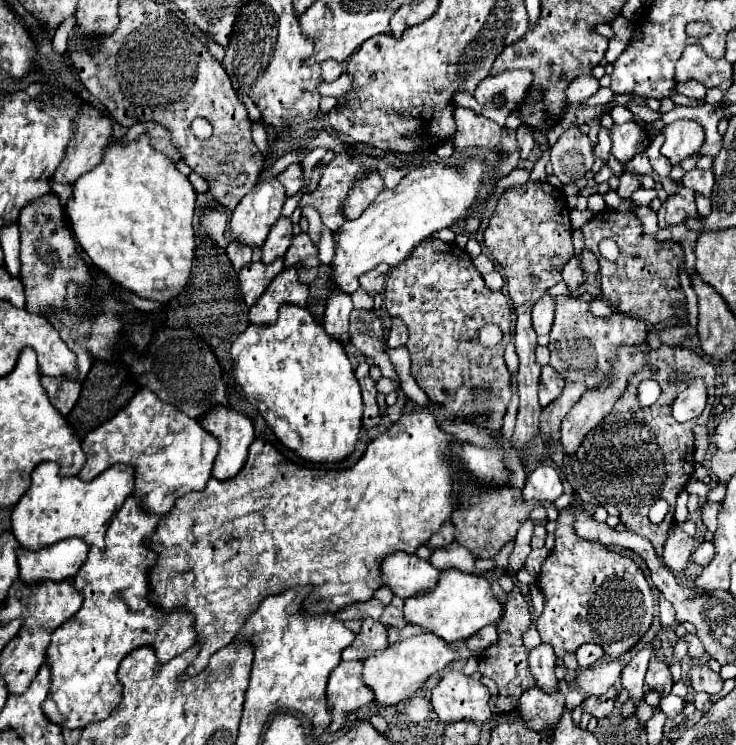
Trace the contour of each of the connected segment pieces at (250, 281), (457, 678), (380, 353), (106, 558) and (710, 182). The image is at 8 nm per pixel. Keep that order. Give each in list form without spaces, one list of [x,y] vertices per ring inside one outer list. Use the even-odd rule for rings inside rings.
[[[276,259],[270,265],[264,265],[264,263],[248,263],[240,271],[240,275],[238,275],[240,291],[244,295],[244,303],[248,303],[248,307],[254,307],[256,305],[256,299],[260,299],[260,295],[268,287],[268,283],[280,271],[284,271],[284,261],[282,259]]]
[[[458,669],[448,671],[432,689],[432,707],[442,723],[474,721],[484,725],[492,719],[488,689]]]
[[[354,309],[350,315],[350,343],[370,357],[382,371],[384,377],[400,383],[394,365],[388,359],[388,345],[384,339],[384,327],[382,321],[376,317],[374,311]]]
[[[128,497],[122,509],[112,519],[112,523],[108,525],[108,531],[104,535],[104,547],[90,547],[86,563],[74,577],[74,587],[78,589],[78,593],[84,595],[84,603],[72,619],[68,619],[52,633],[52,641],[46,651],[46,663],[52,671],[52,685],[46,701],[42,703],[42,711],[50,723],[56,723],[66,729],[84,729],[90,723],[104,721],[120,703],[120,683],[116,671],[120,661],[130,651],[144,645],[152,645],[158,663],[164,665],[170,659],[182,655],[188,647],[192,647],[196,637],[192,615],[188,615],[186,611],[172,611],[166,615],[164,611],[158,611],[154,605],[150,605],[146,599],[148,571],[156,563],[156,555],[150,549],[146,549],[142,541],[144,537],[150,537],[154,533],[160,519],[160,515],[144,513],[136,497]]]
[[[692,169],[692,171],[686,171],[682,185],[688,187],[688,189],[694,189],[696,193],[700,193],[704,197],[710,197],[712,187],[714,187],[714,175],[712,175],[712,171]]]

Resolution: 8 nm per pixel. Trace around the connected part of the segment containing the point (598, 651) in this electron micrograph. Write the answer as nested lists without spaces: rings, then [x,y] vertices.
[[[584,643],[578,651],[576,651],[576,659],[578,659],[578,665],[584,669],[584,667],[592,667],[592,663],[600,661],[604,657],[604,649],[596,643]]]

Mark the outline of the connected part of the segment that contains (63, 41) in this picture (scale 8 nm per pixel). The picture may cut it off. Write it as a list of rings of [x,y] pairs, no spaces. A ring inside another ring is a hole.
[[[74,15],[68,17],[68,19],[58,27],[58,31],[56,31],[54,39],[52,39],[52,49],[54,49],[56,55],[64,55],[64,51],[66,51],[66,47],[68,47],[68,35],[70,35],[70,31],[72,31],[72,25],[74,25]]]

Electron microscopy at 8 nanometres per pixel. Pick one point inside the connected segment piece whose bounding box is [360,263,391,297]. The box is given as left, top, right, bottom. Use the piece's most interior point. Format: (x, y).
(372, 282)

